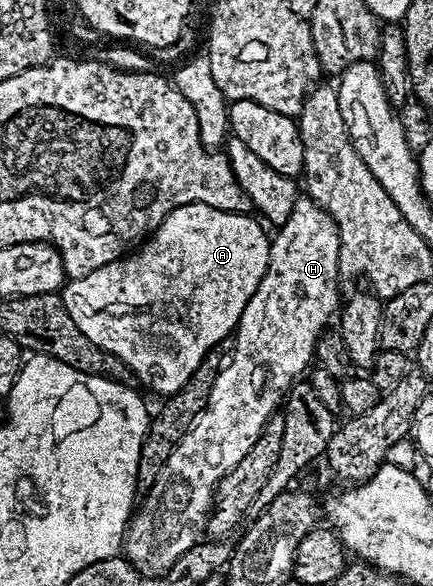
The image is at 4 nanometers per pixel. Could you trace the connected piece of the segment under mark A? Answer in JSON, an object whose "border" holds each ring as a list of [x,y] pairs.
{"border":[[[198,202],[180,206],[157,225],[138,254],[126,253],[87,276],[66,281],[60,291],[61,299],[83,336],[119,356],[155,393],[174,394],[187,384],[191,372],[199,368],[211,347],[226,341],[236,331],[247,300],[266,281],[271,238],[265,235],[264,228],[249,214],[233,214]]]}

